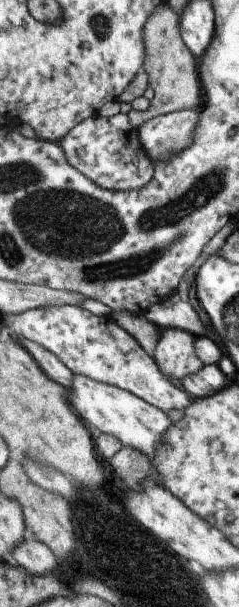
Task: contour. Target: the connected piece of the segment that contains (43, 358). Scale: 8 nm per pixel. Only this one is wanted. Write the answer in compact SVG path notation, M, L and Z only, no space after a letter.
M19 340L18 342L34 358L34 361L40 366L47 378L60 384L64 389L71 386L72 372L62 362L57 360L55 354L47 352L45 348L41 348L39 344L35 344L31 340Z

